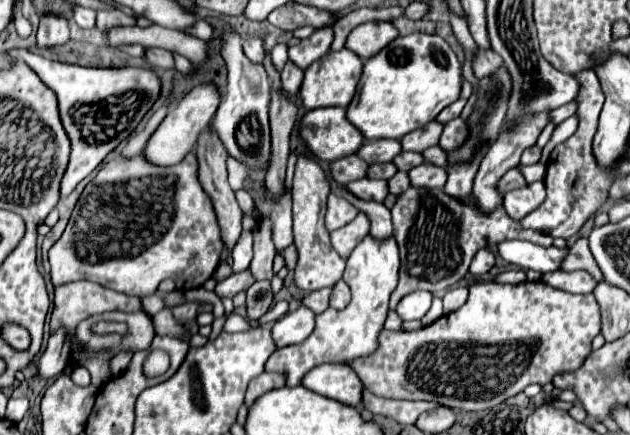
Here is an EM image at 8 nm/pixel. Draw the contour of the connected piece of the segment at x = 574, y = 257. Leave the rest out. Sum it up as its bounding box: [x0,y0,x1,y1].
[562,238,602,280]

